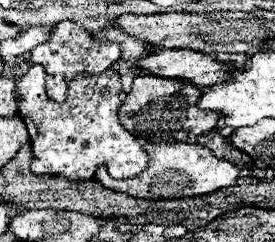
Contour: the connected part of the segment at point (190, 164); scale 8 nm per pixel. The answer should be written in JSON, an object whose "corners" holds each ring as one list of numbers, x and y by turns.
{"corners":[[148,144,146,152,150,156,148,168,130,180,114,180,108,176,106,168,98,168,96,180,114,192,124,192,132,198,186,198,186,196,204,196,216,192,218,188,226,188,234,184,238,178,238,166,218,160,206,146,200,144]]}

